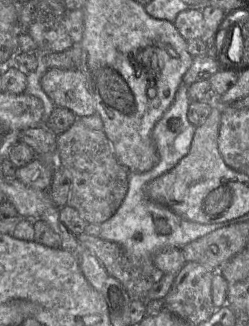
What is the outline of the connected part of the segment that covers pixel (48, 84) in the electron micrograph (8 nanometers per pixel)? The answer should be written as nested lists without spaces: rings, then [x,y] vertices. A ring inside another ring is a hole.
[[[48,69],[40,83],[55,107],[67,108],[78,118],[96,114],[94,99],[87,88],[87,79],[79,69]]]

